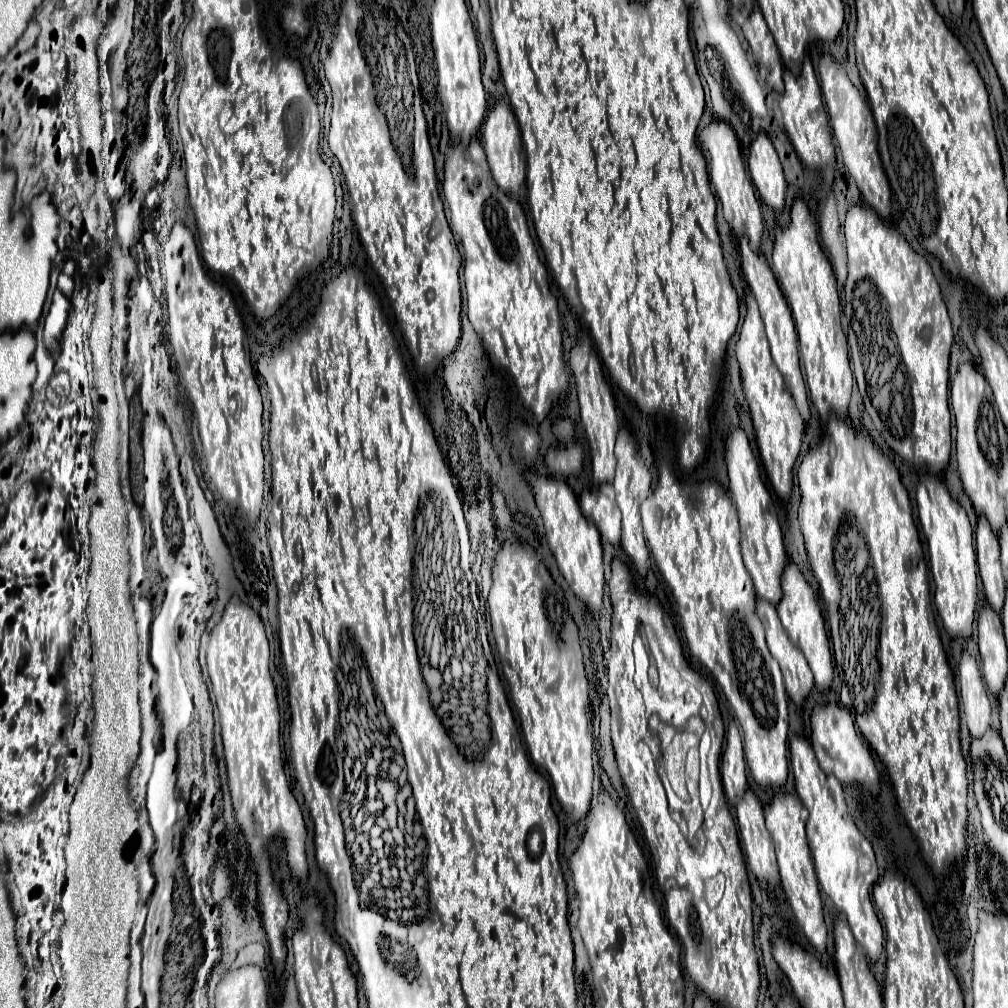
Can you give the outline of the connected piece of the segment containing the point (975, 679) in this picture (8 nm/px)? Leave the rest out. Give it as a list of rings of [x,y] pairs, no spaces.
[[[966,651],[962,653],[962,661],[958,665],[958,679],[960,679],[960,703],[966,713],[970,737],[978,739],[990,729],[990,701],[976,657],[972,657]]]

